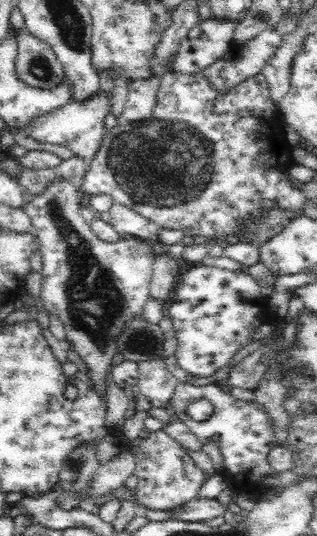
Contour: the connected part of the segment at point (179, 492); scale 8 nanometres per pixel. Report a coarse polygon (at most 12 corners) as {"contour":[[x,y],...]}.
{"contour":[[163,430],[138,445],[132,504],[174,510],[203,470]]}

